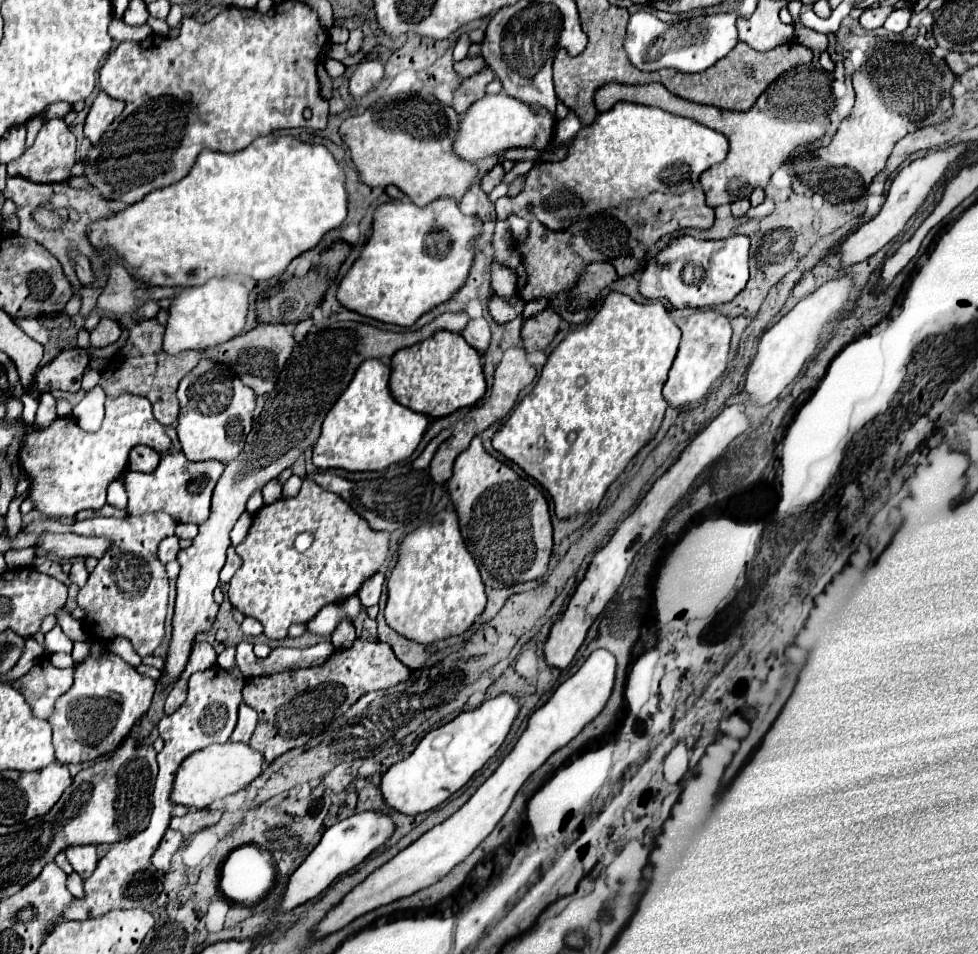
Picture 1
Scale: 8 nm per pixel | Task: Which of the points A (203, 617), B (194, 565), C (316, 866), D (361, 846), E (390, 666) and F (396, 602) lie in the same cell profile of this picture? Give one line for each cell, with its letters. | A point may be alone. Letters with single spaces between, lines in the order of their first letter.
A B
C D
E
F

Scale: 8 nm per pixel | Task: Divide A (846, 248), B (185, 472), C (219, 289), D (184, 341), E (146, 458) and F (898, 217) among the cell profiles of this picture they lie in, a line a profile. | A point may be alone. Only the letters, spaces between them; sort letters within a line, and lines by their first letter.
A F
B
C D
E

